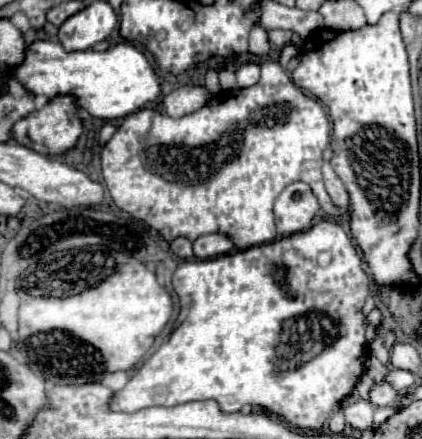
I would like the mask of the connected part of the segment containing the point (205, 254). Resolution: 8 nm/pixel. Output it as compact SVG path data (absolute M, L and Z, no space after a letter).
M206 234L198 240L194 240L192 246L194 246L194 256L200 258L200 260L214 258L214 256L220 256L220 254L228 254L236 248L232 238L226 236L226 234Z

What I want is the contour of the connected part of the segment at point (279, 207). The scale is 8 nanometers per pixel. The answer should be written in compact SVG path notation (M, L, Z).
M294 182L282 190L274 204L276 230L280 236L290 236L312 226L312 218L320 210L316 196L304 182Z

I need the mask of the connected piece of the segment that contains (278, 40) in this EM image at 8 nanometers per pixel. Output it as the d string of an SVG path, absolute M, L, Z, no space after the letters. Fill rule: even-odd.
M270 30L268 32L268 40L274 44L274 46L284 46L288 40L292 38L292 32L288 32L288 30Z

